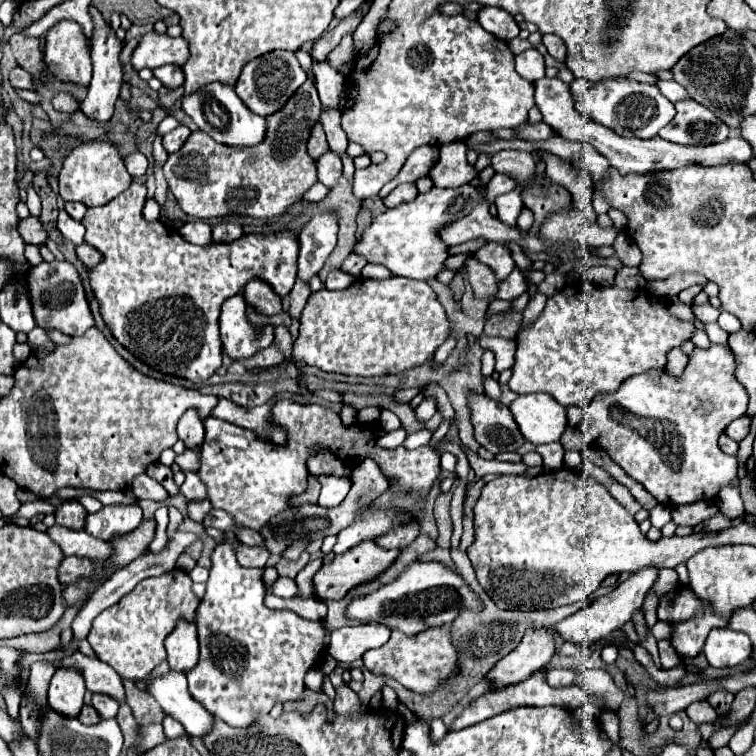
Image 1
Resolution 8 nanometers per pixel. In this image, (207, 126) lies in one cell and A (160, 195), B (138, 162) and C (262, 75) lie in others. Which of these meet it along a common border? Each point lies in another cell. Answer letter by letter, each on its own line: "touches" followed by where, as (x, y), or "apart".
A: apart
B: apart
C: touches (245, 103)

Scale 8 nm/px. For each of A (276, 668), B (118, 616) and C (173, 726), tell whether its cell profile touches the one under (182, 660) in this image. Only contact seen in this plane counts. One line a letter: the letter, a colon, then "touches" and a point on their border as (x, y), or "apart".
A: touches (198, 645)
B: touches (172, 630)
C: apart

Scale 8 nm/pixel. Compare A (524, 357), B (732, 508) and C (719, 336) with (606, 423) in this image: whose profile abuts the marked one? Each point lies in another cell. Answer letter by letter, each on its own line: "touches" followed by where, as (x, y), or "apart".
A: touches (624, 380)
B: touches (722, 486)
C: touches (718, 343)

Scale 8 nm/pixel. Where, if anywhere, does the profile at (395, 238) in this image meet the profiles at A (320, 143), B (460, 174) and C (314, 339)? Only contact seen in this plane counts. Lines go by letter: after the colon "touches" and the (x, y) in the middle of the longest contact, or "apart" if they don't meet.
A: apart
B: touches (451, 187)
C: touches (409, 277)

